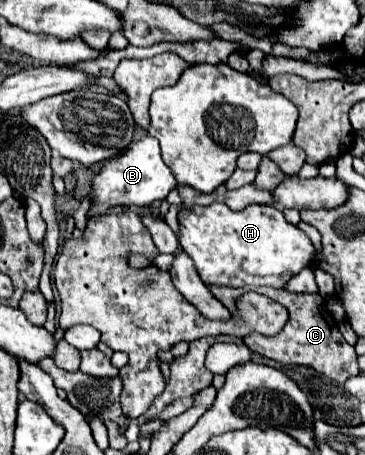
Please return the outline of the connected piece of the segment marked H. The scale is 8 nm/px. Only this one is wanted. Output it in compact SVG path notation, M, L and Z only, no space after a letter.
M212 203L208 207L182 209L178 221L180 247L194 261L200 279L208 287L270 285L284 289L302 269L314 267L316 249L312 241L272 205L252 203L242 211L232 211L224 203Z

